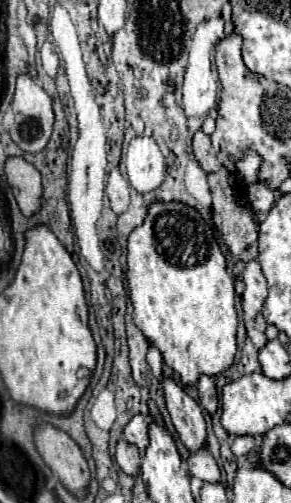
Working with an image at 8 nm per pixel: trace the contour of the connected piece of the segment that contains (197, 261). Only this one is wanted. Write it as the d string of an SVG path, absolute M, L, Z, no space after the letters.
M156 202L150 206L144 224L128 236L128 288L134 306L134 324L142 330L148 344L156 346L166 366L170 366L184 386L194 386L202 374L216 376L228 370L238 352L234 278L227 271L226 258L214 238L214 230L198 210L180 202Z

